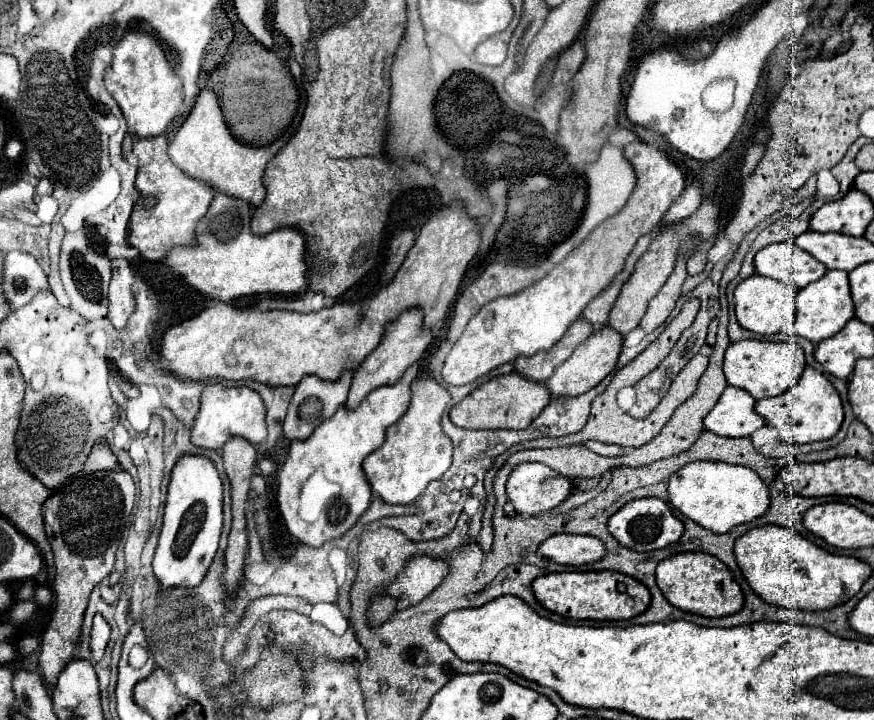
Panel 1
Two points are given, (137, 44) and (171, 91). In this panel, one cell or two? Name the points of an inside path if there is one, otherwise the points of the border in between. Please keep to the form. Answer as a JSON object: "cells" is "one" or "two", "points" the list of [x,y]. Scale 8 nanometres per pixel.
{"cells":"one","points":[[151,85]]}

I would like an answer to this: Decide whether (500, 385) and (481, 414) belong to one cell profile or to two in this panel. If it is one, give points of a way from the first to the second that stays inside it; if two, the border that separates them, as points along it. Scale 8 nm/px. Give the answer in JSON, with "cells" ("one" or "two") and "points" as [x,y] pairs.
{"cells":"one","points":[[496,404]]}

